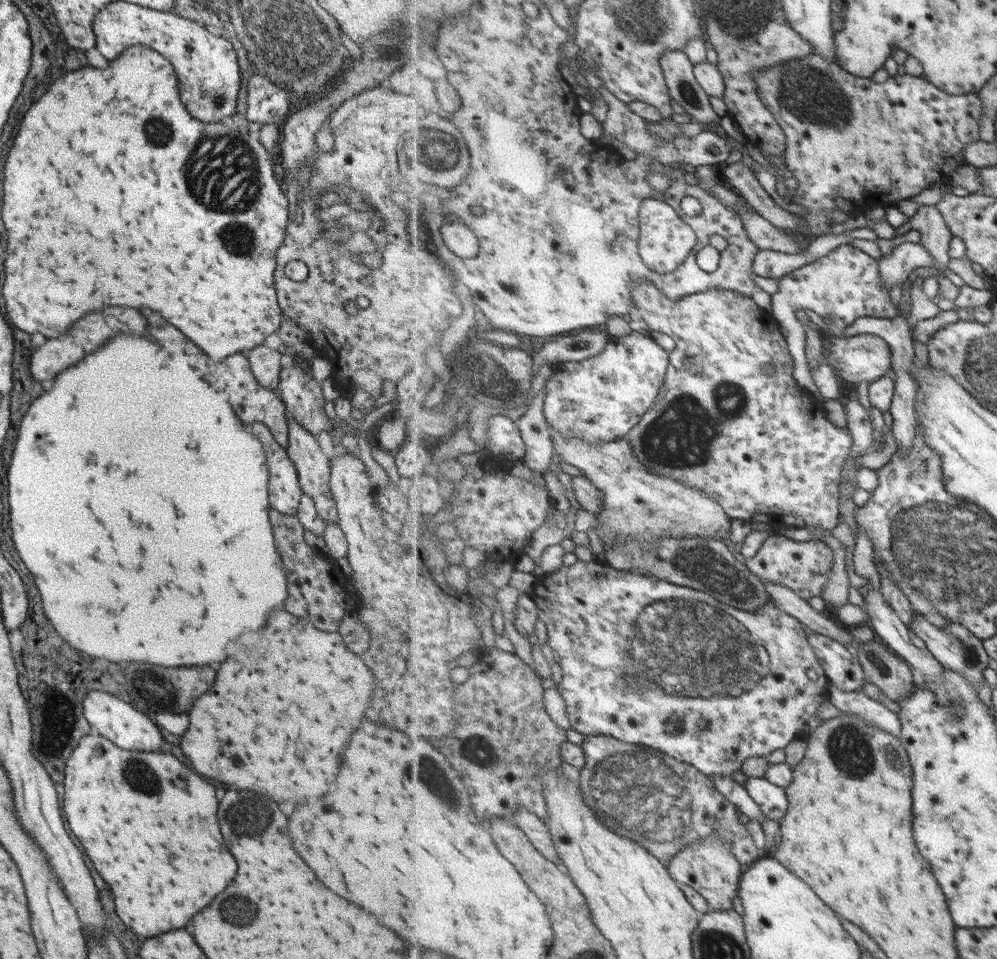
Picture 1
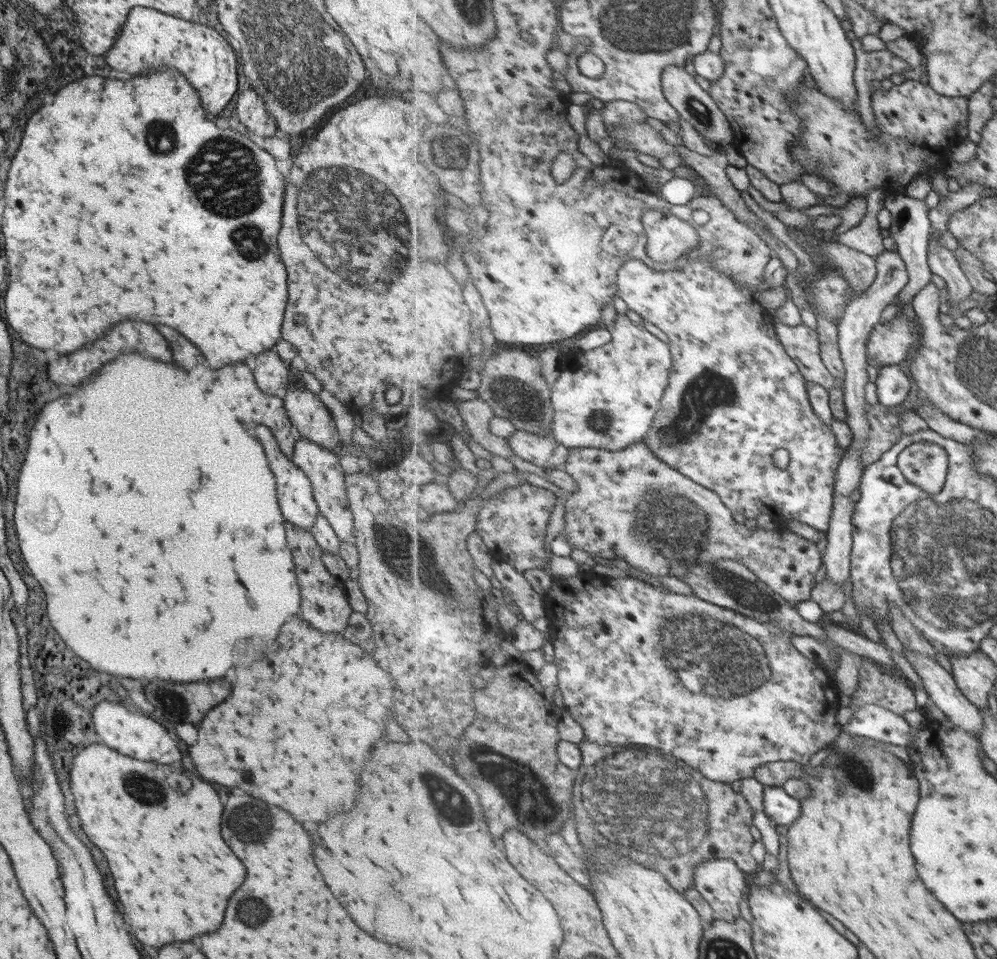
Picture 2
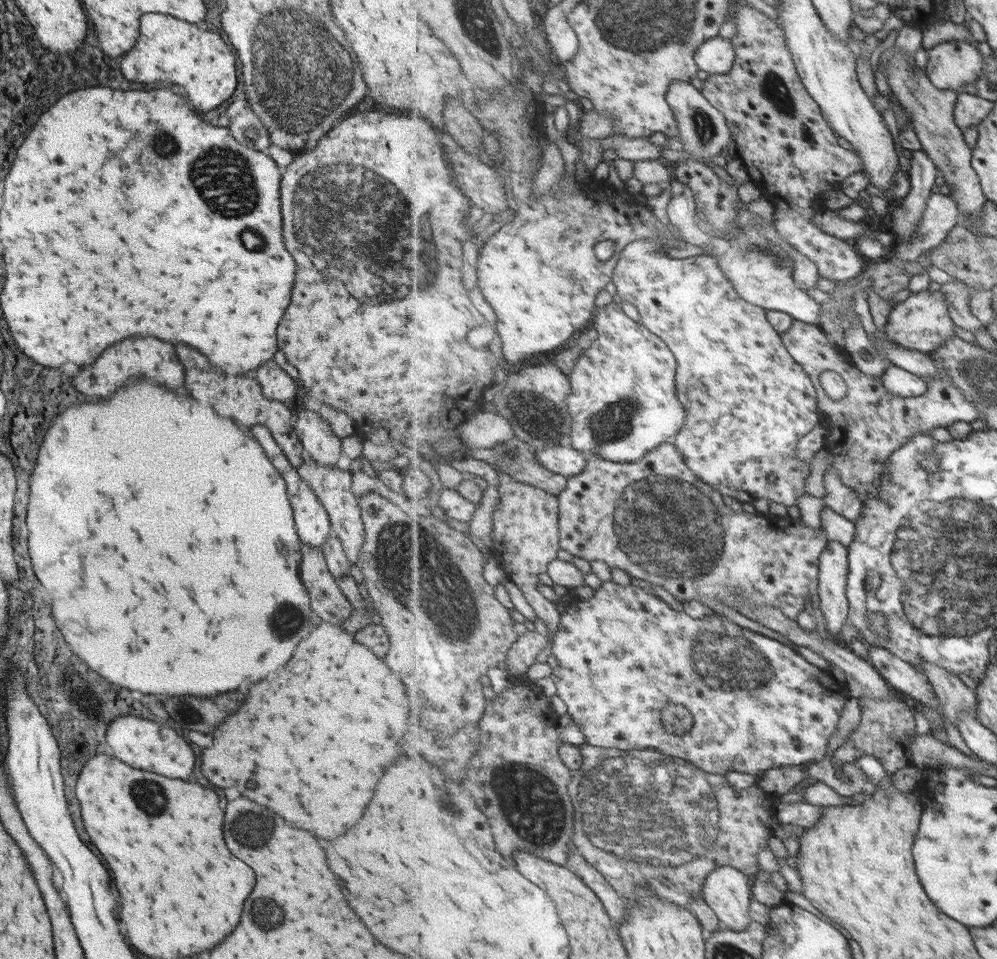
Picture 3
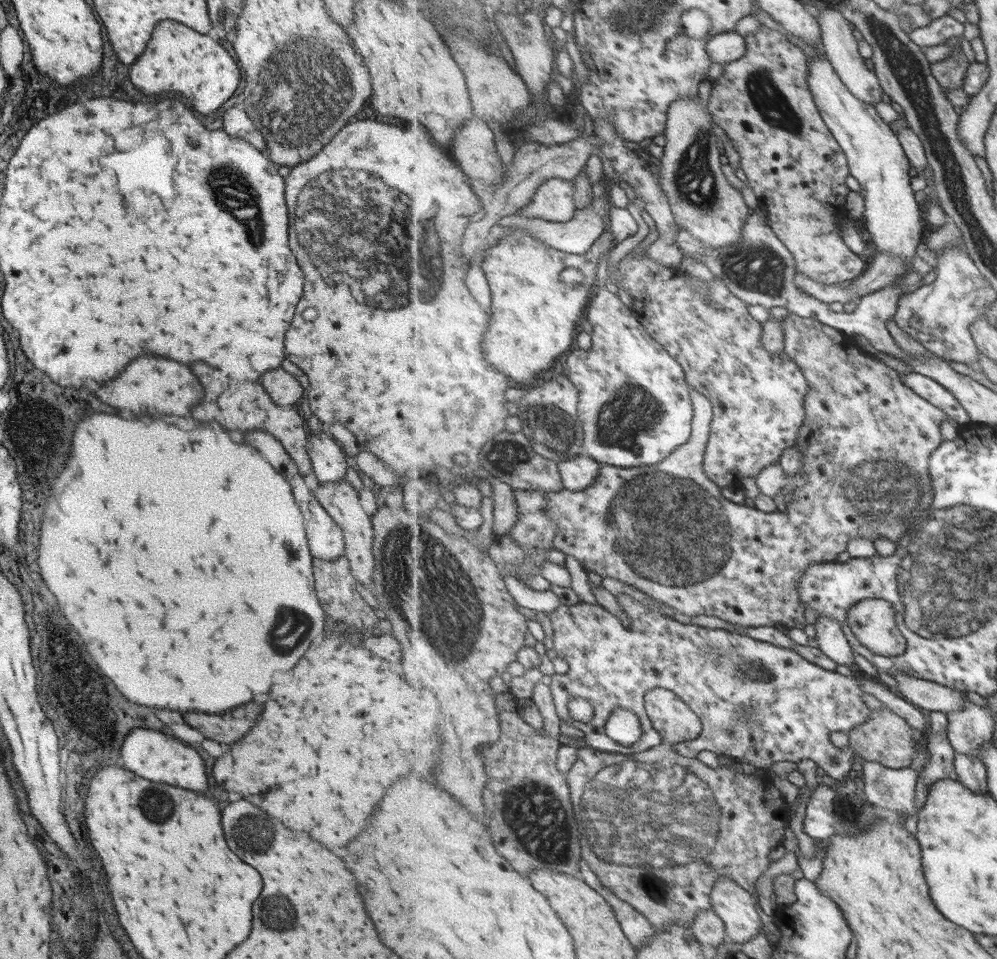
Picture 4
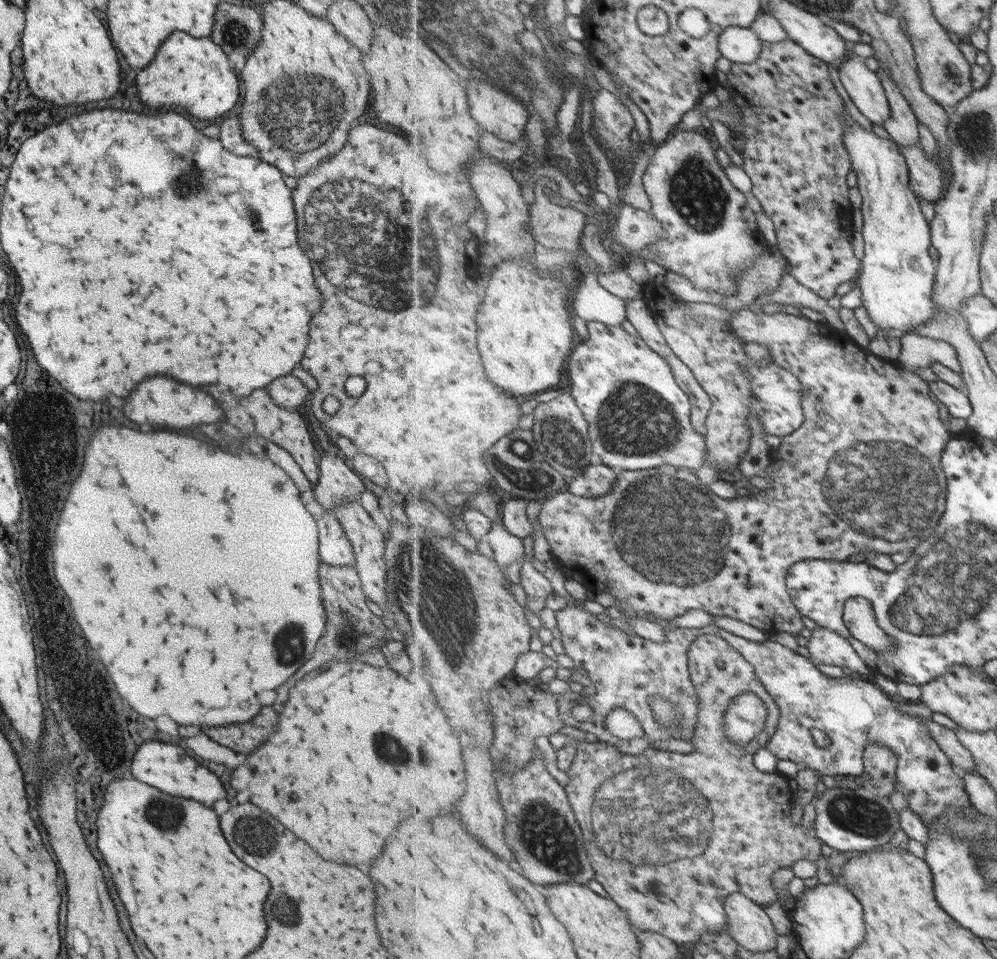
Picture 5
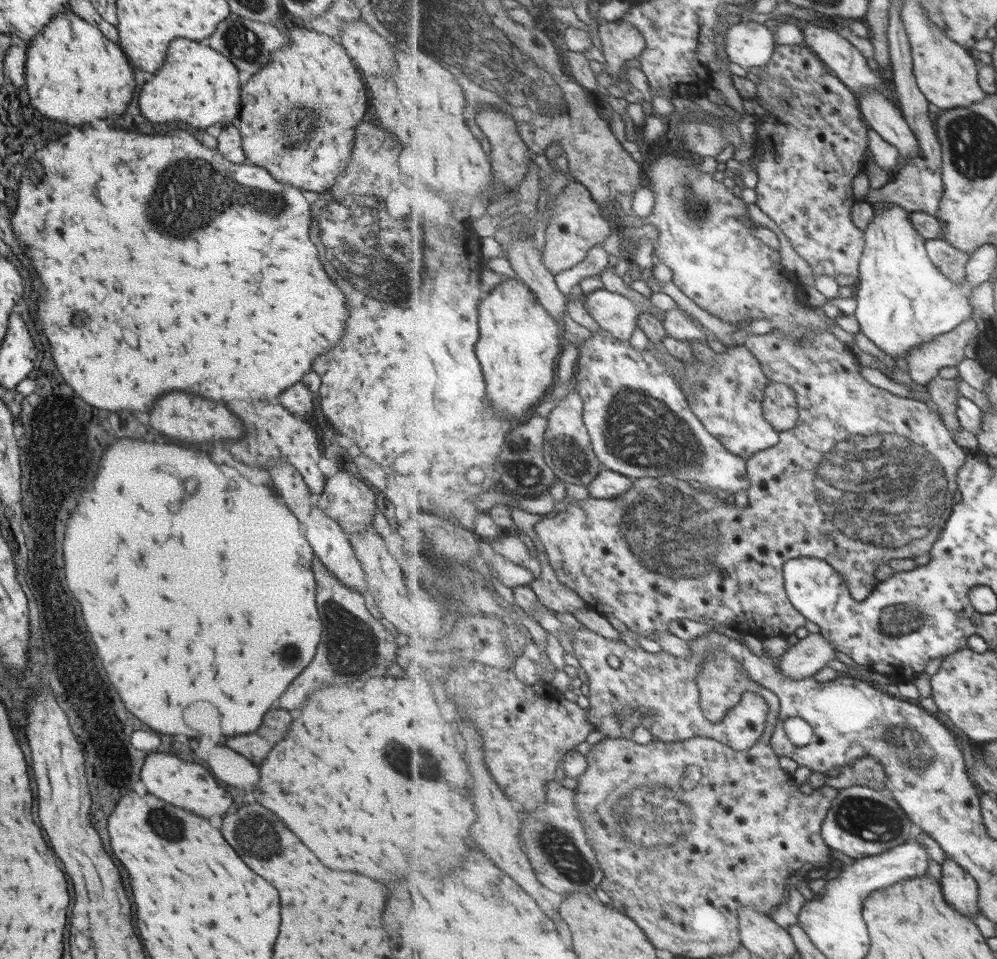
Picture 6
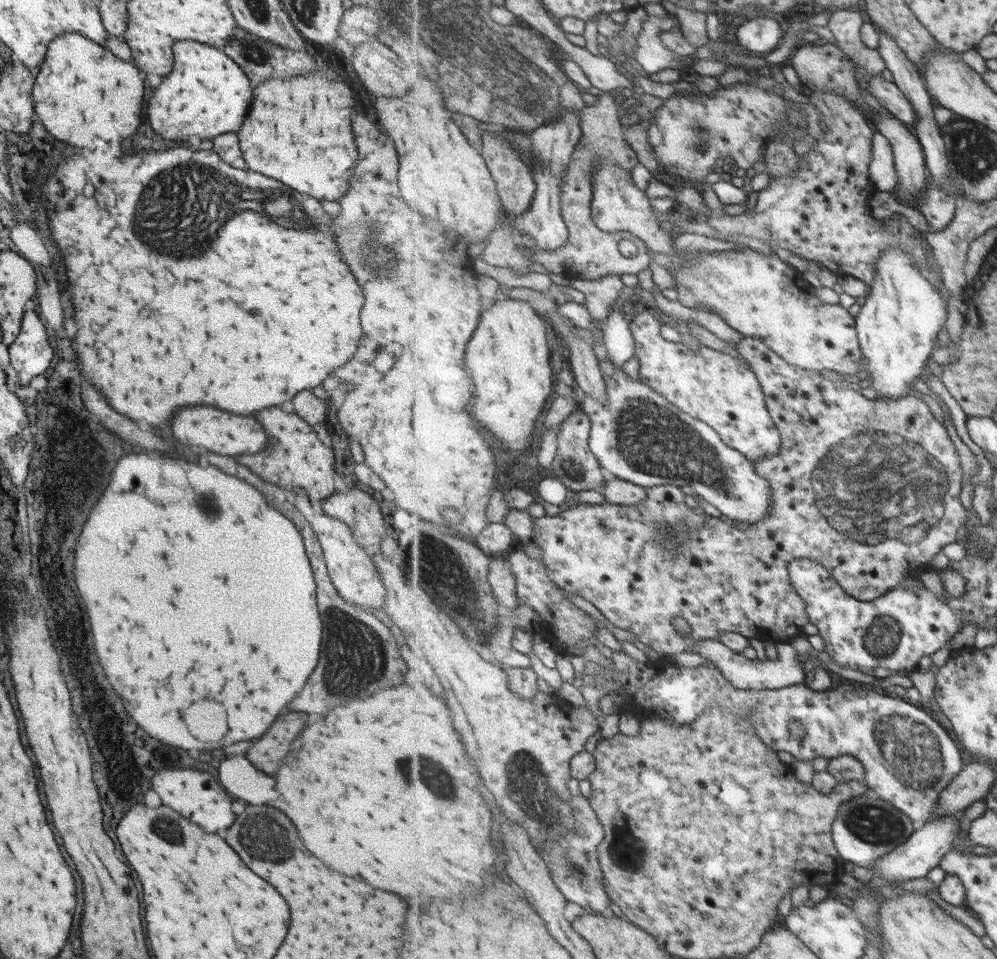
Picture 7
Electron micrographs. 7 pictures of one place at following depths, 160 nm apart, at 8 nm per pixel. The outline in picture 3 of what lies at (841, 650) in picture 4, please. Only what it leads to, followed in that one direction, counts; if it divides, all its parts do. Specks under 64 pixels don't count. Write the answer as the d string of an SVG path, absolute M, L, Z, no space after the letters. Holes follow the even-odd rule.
M828 540L825 550L819 558L819 588L816 594L819 596L820 610L826 620L827 631L835 639L840 639L843 624L848 620L850 600L848 599L847 587L850 573L848 548L837 540Z

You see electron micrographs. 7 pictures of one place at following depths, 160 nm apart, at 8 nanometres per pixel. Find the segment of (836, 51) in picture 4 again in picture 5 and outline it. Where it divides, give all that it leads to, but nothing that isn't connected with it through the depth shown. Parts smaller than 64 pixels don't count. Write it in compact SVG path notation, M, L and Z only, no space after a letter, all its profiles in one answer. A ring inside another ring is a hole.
M849 43L846 59L837 68L840 80L856 108L872 123L884 124L892 115L890 102L877 71L865 66L864 57L858 55L854 44Z

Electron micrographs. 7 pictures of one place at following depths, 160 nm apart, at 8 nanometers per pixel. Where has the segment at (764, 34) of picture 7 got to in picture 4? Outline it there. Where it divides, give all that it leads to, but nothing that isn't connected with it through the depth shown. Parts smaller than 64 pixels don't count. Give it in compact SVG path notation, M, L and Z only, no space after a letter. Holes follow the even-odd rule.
M729 31L710 37L706 49L712 62L724 66L746 55L747 41L746 37L737 31Z

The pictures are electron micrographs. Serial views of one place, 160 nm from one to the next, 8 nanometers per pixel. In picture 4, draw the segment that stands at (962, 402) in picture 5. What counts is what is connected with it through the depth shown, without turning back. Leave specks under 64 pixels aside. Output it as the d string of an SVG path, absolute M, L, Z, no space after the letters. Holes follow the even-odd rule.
M915 371L902 373L902 381L919 396L948 412L950 419L957 424L969 424L972 421L970 414L963 408L954 393L947 390L939 381Z

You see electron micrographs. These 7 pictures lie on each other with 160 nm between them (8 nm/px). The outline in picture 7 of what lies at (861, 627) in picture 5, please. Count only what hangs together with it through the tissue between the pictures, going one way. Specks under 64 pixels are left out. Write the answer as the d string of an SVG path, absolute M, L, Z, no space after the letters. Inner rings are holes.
M747 337L742 340L741 344L737 346L739 353L747 359L747 362L753 367L753 370L758 375L759 382L762 383L763 390L766 392L766 403L768 404L768 408L770 410L771 416L774 418L775 424L778 426L778 429L782 433L782 449L778 455L771 455L770 457L762 458L760 461L754 463L755 470L758 471L759 475L762 475L763 478L767 478L769 484L771 485L773 496L775 503L772 504L773 508L770 510L770 516L765 517L763 520L759 522L749 524L748 526L737 526L734 525L731 520L727 520L723 522L723 518L717 518L716 516L709 515L707 512L704 512L701 504L693 504L689 497L686 497L683 492L681 492L680 486L675 484L667 484L667 485L657 485L651 488L646 489L649 494L649 498L647 498L647 502L641 503L639 505L620 505L615 503L609 503L605 501L603 504L579 504L577 506L570 507L565 511L561 511L559 514L554 516L544 516L538 518L534 522L535 536L532 538L532 541L535 542L541 551L543 552L543 561L547 565L548 575L554 580L554 582L566 592L577 594L581 596L583 599L589 601L593 604L613 625L617 627L628 630L632 632L637 639L648 645L651 649L654 649L661 657L664 657L667 654L675 654L679 652L694 652L694 648L697 643L701 641L706 641L707 639L717 639L719 636L719 632L736 632L741 635L744 635L748 638L755 638L762 640L765 642L772 642L776 644L780 643L789 643L792 638L799 638L799 635L804 635L803 626L805 624L809 624L810 618L807 612L806 602L801 598L801 595L795 590L795 587L792 585L789 566L790 562L800 558L810 558L815 559L817 562L822 562L823 566L826 566L831 574L839 581L839 584L855 598L861 599L863 601L872 601L876 598L883 598L884 594L895 590L895 587L898 587L900 582L903 582L903 574L909 574L912 579L917 580L918 574L922 572L923 569L933 569L931 567L931 558L935 558L935 554L943 554L943 550L947 550L947 546L951 546L951 542L958 542L958 538L960 534L965 530L965 524L967 524L969 520L969 511L967 508L963 506L963 468L961 468L961 458L959 458L959 446L955 446L955 438L951 438L951 430L947 430L947 422L939 422L939 418L935 418L935 410L931 410L923 400L919 399L919 397L915 397L913 395L905 395L903 398L897 400L891 399L872 399L865 398L863 394L859 391L857 386L854 383L854 379L851 376L845 376L843 374L833 375L832 373L823 372L823 371L814 371L814 370L805 370L803 367L794 365L793 363L787 362L787 360L783 360L777 352L773 352L765 342L761 342L760 338L755 337ZM680 616L681 618L685 618L689 624L691 624L692 631L690 635L687 635L687 644L691 646L692 650L689 648L671 648L671 620Z

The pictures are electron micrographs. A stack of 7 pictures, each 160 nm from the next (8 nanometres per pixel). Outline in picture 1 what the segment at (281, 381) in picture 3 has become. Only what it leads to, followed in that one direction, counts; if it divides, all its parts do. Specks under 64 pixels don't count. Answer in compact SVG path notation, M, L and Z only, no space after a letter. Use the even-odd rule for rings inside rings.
M262 345L248 350L247 360L251 364L252 375L261 386L277 390L278 374L281 368L279 366L280 356L277 350L270 350Z

